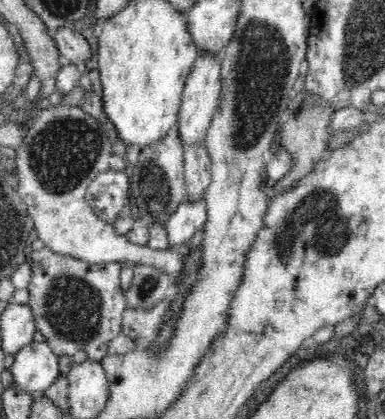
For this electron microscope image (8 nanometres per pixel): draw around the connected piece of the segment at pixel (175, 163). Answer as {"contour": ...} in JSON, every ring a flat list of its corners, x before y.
{"contour":[[177,125,170,129,166,136,157,143,145,146,138,156,138,164,130,176,130,197,138,206,142,226,150,228,154,223,166,224,176,212,177,206,185,200,184,178,185,148,180,139]]}

